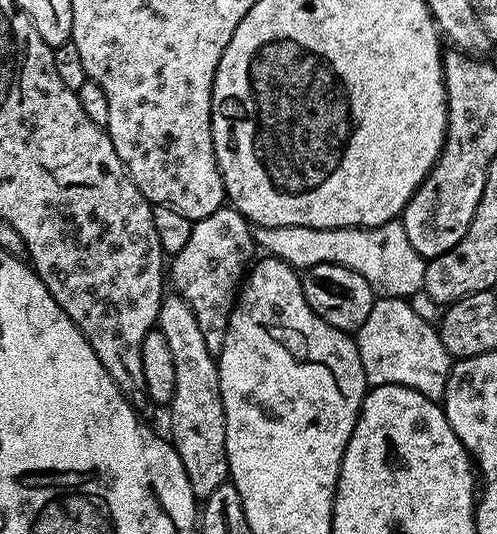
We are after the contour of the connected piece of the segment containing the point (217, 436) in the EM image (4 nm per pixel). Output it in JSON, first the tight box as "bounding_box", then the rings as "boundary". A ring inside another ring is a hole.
{"bounding_box":[157,293,229,497],"boundary":[[[174,293],[164,294],[157,329],[165,333],[165,341],[169,341],[169,350],[173,352],[173,366],[177,369],[177,389],[173,393],[173,401],[169,404],[169,439],[181,457],[181,465],[185,465],[185,473],[189,477],[193,493],[197,497],[206,497],[229,479],[225,453],[225,409],[219,388],[219,364],[216,356],[209,353],[205,337],[201,337],[201,329],[197,325],[197,317],[193,317],[193,309],[189,309],[189,305],[181,296]]]}

